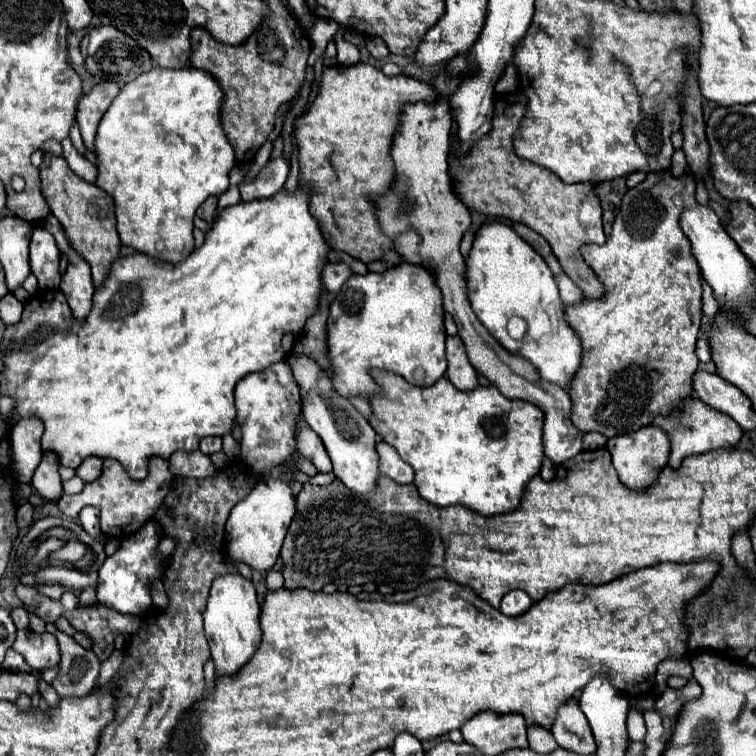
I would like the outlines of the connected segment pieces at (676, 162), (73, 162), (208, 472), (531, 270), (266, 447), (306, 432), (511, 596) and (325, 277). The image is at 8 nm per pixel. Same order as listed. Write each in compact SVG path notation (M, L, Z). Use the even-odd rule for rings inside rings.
M676 150L674 156L672 156L672 166L670 166L670 174L680 178L680 174L686 172L686 158L684 158L684 152L682 150Z
M70 138L62 140L62 148L64 148L64 158L68 162L68 166L86 182L94 182L96 180L96 166L92 162L88 162L70 142Z
M200 450L194 452L174 452L170 456L170 472L178 474L178 476L186 476L186 478L208 478L214 476L216 468L210 460L208 454L202 454Z
M490 222L478 228L474 244L466 258L466 282L468 298L474 304L474 312L484 328L512 354L520 354L530 360L542 380L556 382L562 388L568 386L574 372L580 366L582 348L578 336L562 320L562 300L554 276L542 256L534 252L510 226L502 222ZM510 316L526 320L528 330L522 340L510 338L506 324Z
M276 362L266 370L244 376L234 390L238 424L242 428L240 456L258 476L268 476L270 470L286 462L296 450L296 420L302 412L300 388L286 362Z
M302 424L300 432L298 432L298 448L300 448L302 456L308 458L316 466L318 472L332 472L330 456L326 452L322 440L306 424Z
M512 590L512 592L508 592L508 596L504 596L500 610L502 610L506 616L520 616L520 614L524 614L530 606L532 606L532 600L530 600L528 594L524 594L524 592L520 592L520 590Z
M328 262L322 268L322 284L330 294L338 294L340 286L348 280L348 276L352 276L352 270L344 262L338 262L338 264Z

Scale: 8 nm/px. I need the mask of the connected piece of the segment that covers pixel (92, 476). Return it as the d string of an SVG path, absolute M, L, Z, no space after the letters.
M92 456L92 458L86 458L84 464L76 468L76 476L80 476L84 482L92 482L96 480L96 476L100 476L100 468L102 468L102 460Z

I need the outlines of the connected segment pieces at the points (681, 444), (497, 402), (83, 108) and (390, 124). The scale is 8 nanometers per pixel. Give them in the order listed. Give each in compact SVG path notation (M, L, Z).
M690 398L684 400L678 408L672 408L668 416L656 416L656 420L652 422L654 426L666 430L670 442L672 442L672 450L670 450L670 466L680 466L684 456L694 456L694 454L702 454L702 452L710 452L710 450L718 450L718 448L734 448L744 430L724 412L710 408L708 404L704 404L698 398Z
M370 370L370 376L382 392L380 396L370 398L372 416L368 422L384 438L384 442L396 448L400 458L414 468L414 486L424 500L436 506L462 504L484 516L510 512L520 504L526 482L540 472L544 458L544 412L540 412L540 408L524 400L504 398L494 386L460 392L446 378L440 378L432 386L418 388L392 372Z
M106 80L102 84L96 84L88 94L80 98L78 110L76 110L76 122L80 124L80 132L88 150L94 150L96 128L104 112L108 110L108 106L112 104L112 100L118 96L118 92L120 92L120 86L116 82Z
M362 62L354 66L324 66L314 102L300 118L294 120L294 136L298 142L300 188L310 190L310 214L318 220L330 248L342 250L356 260L362 260L364 264L380 260L384 256L384 250L392 248L390 240L380 232L372 202L368 198L384 194L394 180L394 168L388 150L404 102L432 102L432 98L436 98L432 86L414 78L406 78L404 74L388 78L378 68Z

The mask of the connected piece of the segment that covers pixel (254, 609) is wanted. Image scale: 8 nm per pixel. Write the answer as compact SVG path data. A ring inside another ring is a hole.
M240 574L216 578L204 610L204 634L212 652L216 676L232 676L256 652L262 640L260 630L260 604L254 584Z

